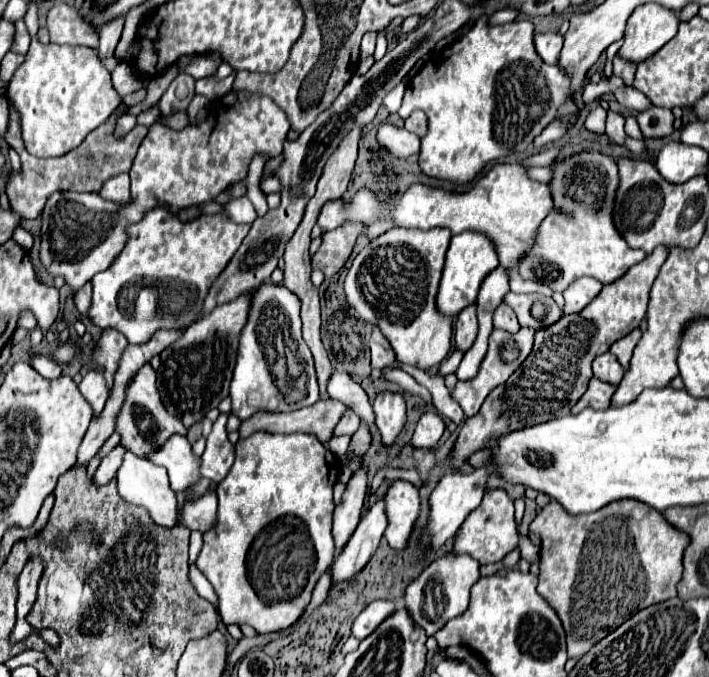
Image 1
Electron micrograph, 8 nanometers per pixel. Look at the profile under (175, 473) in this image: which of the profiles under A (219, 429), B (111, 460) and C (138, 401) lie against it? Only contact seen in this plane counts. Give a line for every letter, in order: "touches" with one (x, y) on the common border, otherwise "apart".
A: touches (198, 468)
B: apart
C: touches (164, 441)

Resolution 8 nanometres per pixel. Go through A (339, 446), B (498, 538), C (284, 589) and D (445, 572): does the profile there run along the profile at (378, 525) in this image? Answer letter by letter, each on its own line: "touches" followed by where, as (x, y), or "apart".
A: apart
B: apart
C: touches (331, 562)
D: apart

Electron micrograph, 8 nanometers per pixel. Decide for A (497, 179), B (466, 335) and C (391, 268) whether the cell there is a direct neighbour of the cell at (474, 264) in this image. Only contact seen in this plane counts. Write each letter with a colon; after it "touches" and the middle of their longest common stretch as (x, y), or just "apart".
A: touches (483, 235)
B: touches (463, 308)
C: touches (439, 282)

